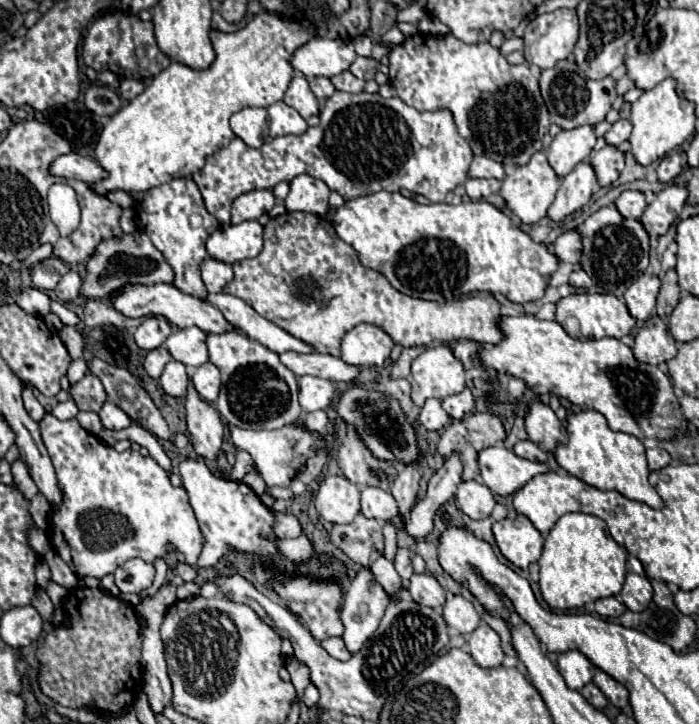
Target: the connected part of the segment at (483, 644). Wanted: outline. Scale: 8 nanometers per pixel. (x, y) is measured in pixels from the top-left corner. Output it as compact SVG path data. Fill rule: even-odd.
M479 625L471 635L469 635L469 647L471 647L471 657L479 667L491 669L499 667L503 663L503 651L501 651L501 641L499 635L489 627L489 625Z

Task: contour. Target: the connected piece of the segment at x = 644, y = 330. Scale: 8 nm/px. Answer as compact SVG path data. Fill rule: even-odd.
M651 317L635 335L633 355L641 363L659 365L677 355L677 341L661 317Z

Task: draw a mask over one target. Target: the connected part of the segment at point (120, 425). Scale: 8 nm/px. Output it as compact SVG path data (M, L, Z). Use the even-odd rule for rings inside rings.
M107 401L103 405L99 417L101 417L101 423L103 423L105 429L117 429L119 431L119 429L125 429L125 427L131 425L131 419L111 401Z

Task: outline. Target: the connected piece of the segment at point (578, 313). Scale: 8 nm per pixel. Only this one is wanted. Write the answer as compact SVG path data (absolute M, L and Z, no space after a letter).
M579 293L579 295L569 295L565 299L561 299L557 303L557 315L555 321L559 325L563 325L563 329L571 335L571 319L577 325L577 335L579 337L591 337L591 339L601 339L601 337L613 337L613 339L621 339L625 335L631 335L637 321L631 317L631 313L627 311L627 305L617 299L615 295L609 293Z

